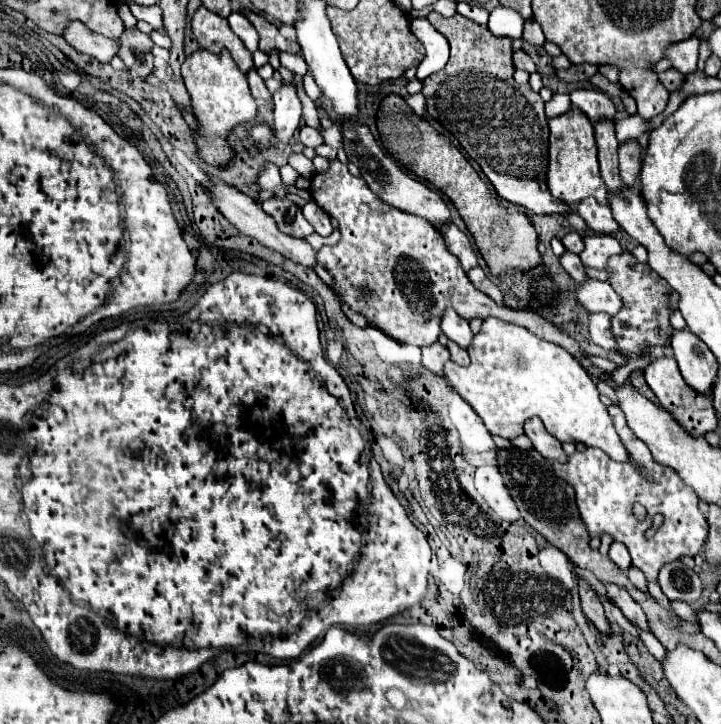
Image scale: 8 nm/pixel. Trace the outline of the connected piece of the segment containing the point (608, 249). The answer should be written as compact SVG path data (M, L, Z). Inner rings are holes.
M588 234L584 236L584 244L586 248L580 254L582 264L596 270L604 270L608 258L622 252L620 242L614 236L606 236L606 234Z

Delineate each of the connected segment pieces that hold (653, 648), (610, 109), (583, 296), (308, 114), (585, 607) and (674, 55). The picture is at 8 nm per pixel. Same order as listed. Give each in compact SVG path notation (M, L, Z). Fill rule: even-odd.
M635 626L639 638L642 640L649 652L660 662L664 660L666 655L665 647L660 643L660 641L654 636L650 629L642 630Z
M580 88L580 90L574 90L570 94L570 100L574 106L578 106L580 110L586 112L586 116L594 122L598 118L614 119L614 104L612 100L604 94L604 92L598 92L598 90L586 90L586 88Z
M586 278L584 282L576 282L572 294L574 294L576 302L582 308L586 308L588 312L604 312L604 314L614 316L622 306L622 300L612 290L612 286L608 282L600 282L594 278Z
M294 75L297 81L297 94L303 105L303 119L306 125L316 128L320 133L322 132L322 126L320 118L314 102L306 95L303 88L303 80L299 75Z
M576 578L576 582L580 584L580 602L582 602L582 612L586 614L586 618L602 632L608 630L608 620L604 616L604 608L596 596L596 592L590 586L582 586L582 580Z
M696 36L684 40L684 42L674 42L666 48L664 58L670 60L672 68L676 68L682 74L690 74L696 70L696 60L698 60L698 46L700 40Z

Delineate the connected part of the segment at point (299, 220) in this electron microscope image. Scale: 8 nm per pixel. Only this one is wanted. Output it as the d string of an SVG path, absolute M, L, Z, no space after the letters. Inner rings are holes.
M270 198L262 204L262 208L266 214L270 214L274 218L278 230L288 236L306 238L314 232L314 228L302 216L302 210L288 198Z

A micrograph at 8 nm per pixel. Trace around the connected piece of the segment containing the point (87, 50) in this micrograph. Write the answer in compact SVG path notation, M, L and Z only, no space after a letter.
M78 20L70 22L64 28L62 38L72 48L76 48L80 54L88 54L88 56L100 60L102 64L110 62L112 56L118 52L118 40L108 40L101 34L93 33Z

